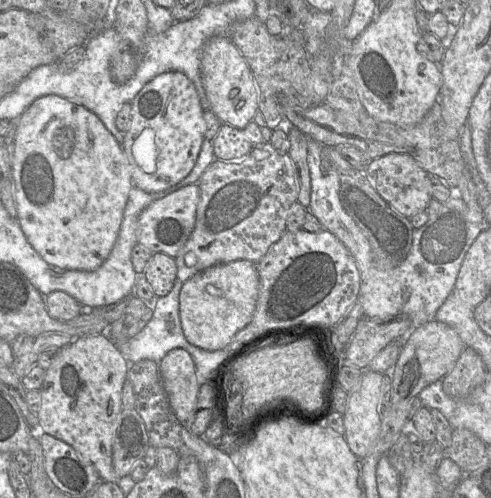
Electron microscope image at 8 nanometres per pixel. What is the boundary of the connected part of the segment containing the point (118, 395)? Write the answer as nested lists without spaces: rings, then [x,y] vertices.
[[[103,334],[81,336],[61,348],[55,361],[46,370],[40,389],[42,404],[35,433],[46,433],[72,446],[83,459],[91,462],[102,481],[118,482],[113,467],[113,441],[118,419],[123,409],[122,389],[128,378],[130,363],[124,358],[117,344]]]

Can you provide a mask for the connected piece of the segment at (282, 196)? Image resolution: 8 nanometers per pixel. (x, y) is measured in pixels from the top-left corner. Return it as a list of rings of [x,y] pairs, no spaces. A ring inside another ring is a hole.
[[[263,142],[246,157],[237,160],[214,159],[199,181],[200,196],[193,231],[175,257],[177,279],[186,282],[195,274],[216,264],[236,260],[258,262],[287,231],[287,216],[297,201],[297,176],[288,154],[279,154],[270,143]]]

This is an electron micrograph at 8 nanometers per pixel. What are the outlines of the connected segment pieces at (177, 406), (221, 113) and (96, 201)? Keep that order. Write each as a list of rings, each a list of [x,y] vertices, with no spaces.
[[[174,348],[159,363],[159,371],[172,411],[182,424],[188,423],[199,392],[191,355],[182,348]]]
[[[214,36],[205,43],[201,55],[201,75],[210,110],[222,124],[244,127],[253,121],[258,111],[257,86],[249,65],[230,38]]]
[[[59,95],[38,98],[18,119],[11,164],[16,218],[34,250],[47,263],[62,269],[97,270],[114,247],[128,195],[134,186],[123,147],[100,118]]]

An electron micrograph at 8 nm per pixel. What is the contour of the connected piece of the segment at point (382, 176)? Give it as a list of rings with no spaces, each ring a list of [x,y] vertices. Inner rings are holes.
[[[388,153],[370,160],[366,171],[378,194],[399,214],[410,218],[420,211],[426,211],[432,198],[430,174],[411,156]]]

